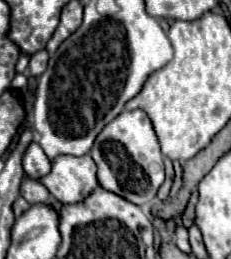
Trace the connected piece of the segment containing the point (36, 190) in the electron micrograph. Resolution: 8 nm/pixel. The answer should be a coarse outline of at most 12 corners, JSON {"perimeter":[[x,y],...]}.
{"perimeter":[[23,179],[21,195],[31,205],[51,197],[47,187],[33,179]]}

